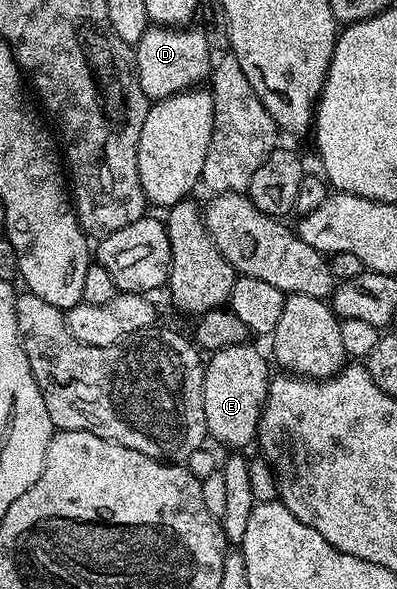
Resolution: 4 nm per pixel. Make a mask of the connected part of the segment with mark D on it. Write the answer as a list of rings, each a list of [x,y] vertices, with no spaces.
[[[159,24],[148,28],[134,45],[134,69],[136,79],[149,100],[173,98],[175,94],[191,91],[210,74],[208,38],[200,30],[169,28]]]

